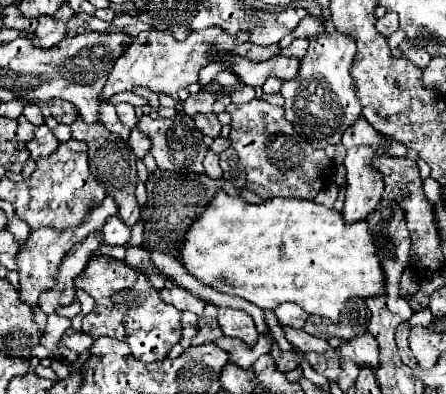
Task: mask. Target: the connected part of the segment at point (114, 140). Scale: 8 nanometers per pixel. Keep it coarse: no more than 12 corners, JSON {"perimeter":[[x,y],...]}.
{"perimeter":[[72,124],[88,144],[90,172],[134,226],[136,156],[102,124]]}

